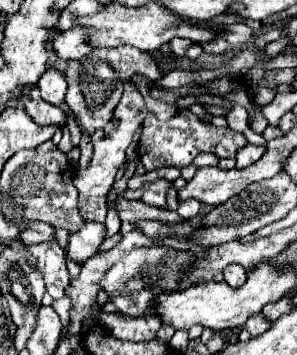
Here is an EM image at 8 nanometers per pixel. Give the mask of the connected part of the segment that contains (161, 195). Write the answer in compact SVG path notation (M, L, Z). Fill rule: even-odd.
M155 179L155 181L145 181L141 185L143 195L141 201L147 205L155 205L155 207L167 207L167 189L169 189L169 181L165 179Z

